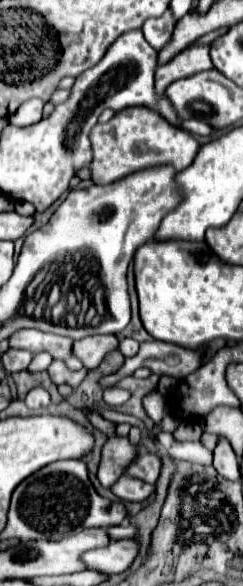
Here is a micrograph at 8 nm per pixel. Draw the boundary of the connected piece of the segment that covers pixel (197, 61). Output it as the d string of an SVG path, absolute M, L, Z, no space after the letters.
M192 44L186 50L182 50L170 64L162 66L156 70L156 88L158 92L164 92L168 84L174 80L198 74L202 70L210 70L212 60L210 60L210 46L208 44Z

